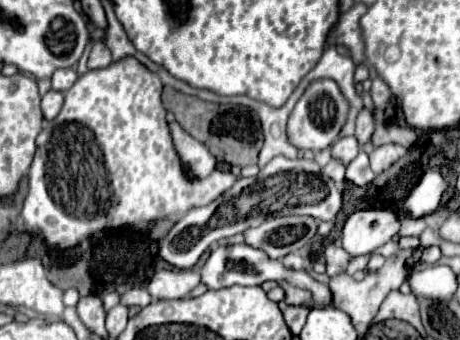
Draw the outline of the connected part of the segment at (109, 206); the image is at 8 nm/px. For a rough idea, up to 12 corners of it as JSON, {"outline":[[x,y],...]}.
{"outline":[[81,75],[45,121],[25,231],[53,249],[179,219],[235,183],[189,179],[161,79]]}

